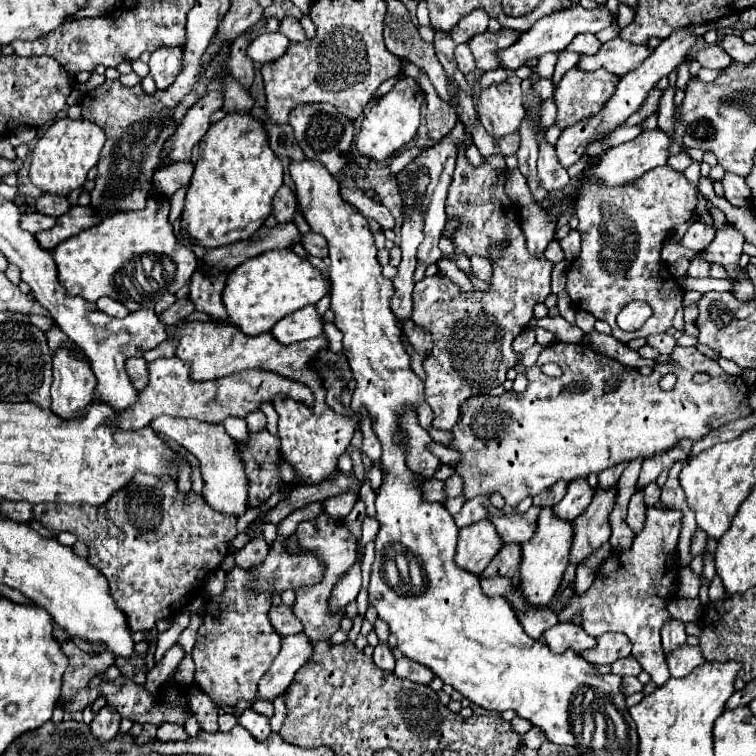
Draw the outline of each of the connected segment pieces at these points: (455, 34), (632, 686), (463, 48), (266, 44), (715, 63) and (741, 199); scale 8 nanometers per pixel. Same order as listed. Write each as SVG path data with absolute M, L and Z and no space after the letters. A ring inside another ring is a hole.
M477 9L477 11L473 11L471 15L467 15L465 19L461 19L461 21L453 27L451 39L453 39L455 43L467 43L471 37L475 37L475 35L487 31L487 21L489 21L489 17L485 15L485 11Z
M623 677L623 693L633 695L637 691L643 691L643 683L637 677Z
M457 45L455 49L455 59L457 59L457 65L459 69L467 75L467 73L473 73L477 67L475 67L475 59L473 59L473 53L469 51L467 45Z
M265 33L261 37L257 37L249 49L247 49L247 55L253 59L253 61L261 61L261 63L271 63L271 61L277 61L281 55L285 55L285 51L289 49L291 41L281 35L281 33Z
M709 45L701 51L697 51L695 59L701 63L701 67L707 67L707 69L725 69L733 59L719 47L719 45Z
M725 173L723 177L723 189L725 189L725 199L737 207L741 205L749 205L749 199L751 199L751 191L745 183L743 177L739 175L731 175L731 173Z

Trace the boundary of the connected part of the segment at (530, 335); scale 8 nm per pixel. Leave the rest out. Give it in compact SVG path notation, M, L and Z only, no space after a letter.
M525 329L525 331L513 341L513 349L515 349L515 353L519 353L519 355L523 355L523 351L525 351L527 347L531 347L531 345L535 345L535 331L533 331L533 329Z

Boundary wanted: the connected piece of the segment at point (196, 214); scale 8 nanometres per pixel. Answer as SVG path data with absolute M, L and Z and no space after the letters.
M249 113L227 115L211 125L201 143L201 157L181 213L183 239L193 239L205 249L249 239L271 215L271 201L281 185L283 165L269 147L263 123Z

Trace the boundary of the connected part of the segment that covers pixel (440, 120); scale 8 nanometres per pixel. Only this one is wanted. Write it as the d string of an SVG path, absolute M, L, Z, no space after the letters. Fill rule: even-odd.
M421 73L417 81L427 95L427 129L429 129L429 135L433 139L445 137L455 127L457 113L451 105L447 105L445 101L439 99L437 91L433 89L433 85L425 73Z

